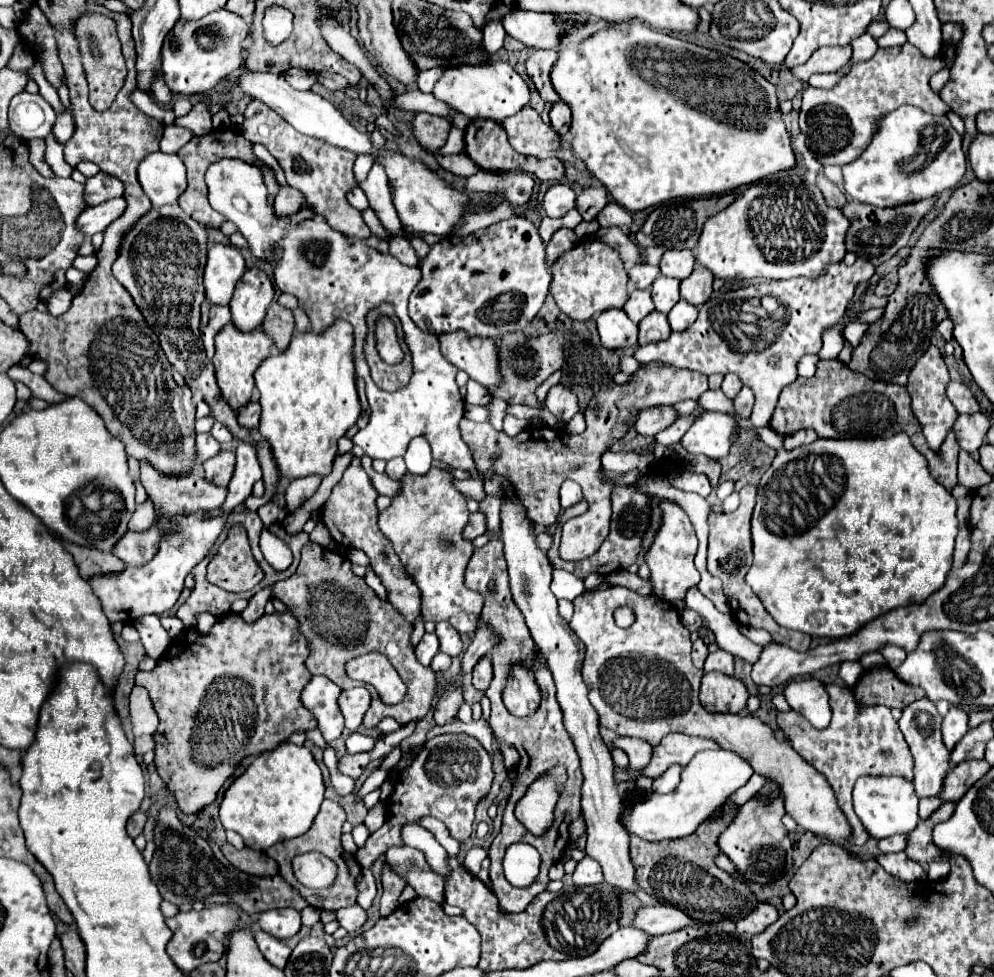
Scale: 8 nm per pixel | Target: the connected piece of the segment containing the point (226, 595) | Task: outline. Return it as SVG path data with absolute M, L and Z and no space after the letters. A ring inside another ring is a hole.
M211 549L211 553L199 565L193 567L195 589L189 595L189 599L177 611L177 617L183 621L185 629L197 627L197 615L199 613L211 613L215 617L225 615L231 609L231 601L235 601L233 593L223 591L217 585L211 585L205 577L205 567L207 567L207 561L213 557L213 553L215 553L215 549Z

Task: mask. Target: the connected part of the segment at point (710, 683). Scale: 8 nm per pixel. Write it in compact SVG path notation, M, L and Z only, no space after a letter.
M705 673L701 681L699 701L713 713L739 713L745 709L749 693L743 681L725 677L723 673Z

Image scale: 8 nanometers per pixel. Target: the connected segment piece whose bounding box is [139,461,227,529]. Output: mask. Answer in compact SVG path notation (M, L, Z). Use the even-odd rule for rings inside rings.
M141 461L141 483L147 489L147 495L153 499L155 509L165 509L165 517L161 521L161 529L167 529L167 521L173 515L189 515L195 513L199 515L205 509L219 509L221 503L225 501L227 489L217 487L213 483L207 483L201 473L187 473L187 475L163 475L159 473L153 465L147 465L147 461Z

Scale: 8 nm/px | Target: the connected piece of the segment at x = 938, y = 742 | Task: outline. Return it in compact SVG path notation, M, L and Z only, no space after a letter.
M927 697L913 701L911 705L907 705L907 709L903 709L903 715L899 719L899 727L909 743L909 749L913 753L915 759L915 793L917 797L933 797L939 795L941 785L943 785L943 777L949 771L949 751L943 745L943 737L941 737L941 713L937 711L935 703L931 703Z

